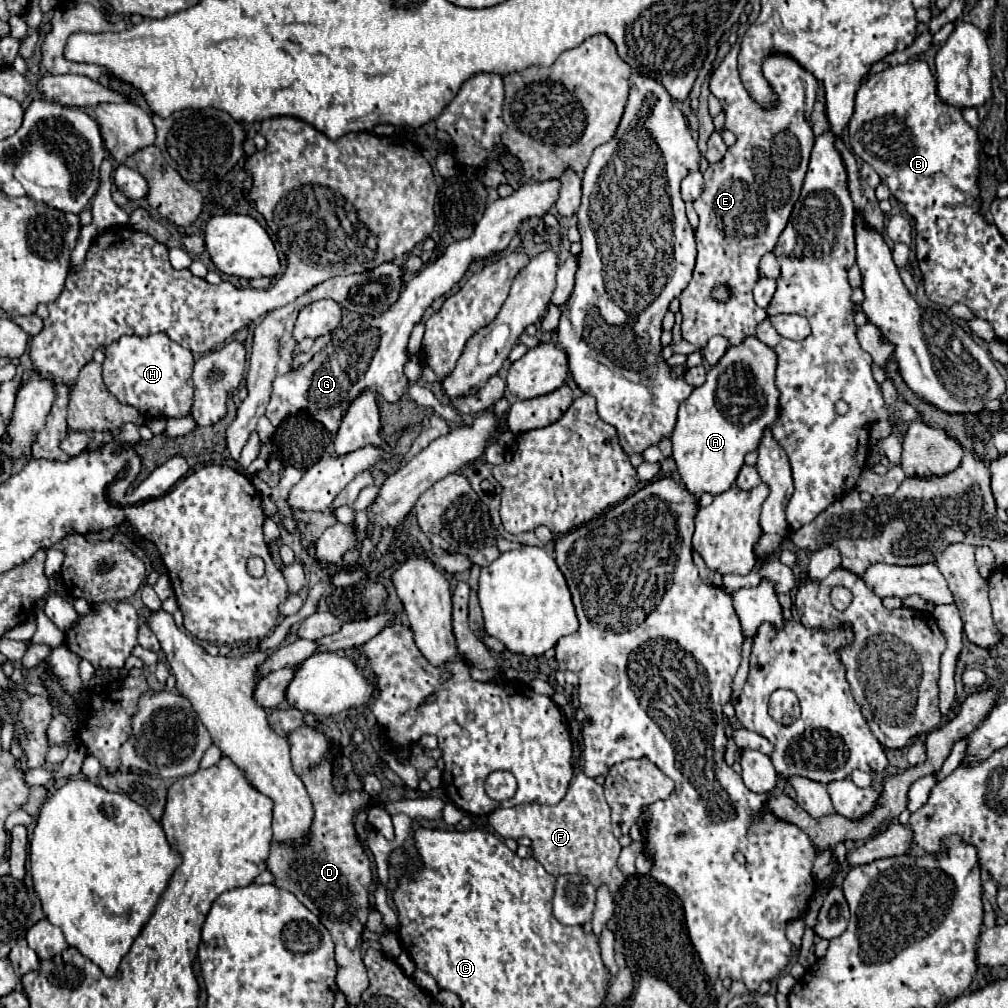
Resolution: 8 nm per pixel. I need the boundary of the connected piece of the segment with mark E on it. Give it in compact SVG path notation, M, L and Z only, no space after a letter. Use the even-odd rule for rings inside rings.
M735 45L711 75L711 93L721 101L725 129L735 133L737 143L727 149L719 163L709 165L703 173L705 189L693 203L699 215L699 227L695 231L697 265L691 283L679 299L683 339L697 349L703 349L715 335L723 335L731 345L739 345L743 339L755 335L757 325L767 317L765 309L753 301L753 285L759 281L759 261L775 249L789 221L815 141L805 119L805 77L807 71L801 65L781 55L781 93L777 93L777 109L769 109L761 107L745 91L737 69ZM719 285L729 287L731 295L727 301L713 297Z

